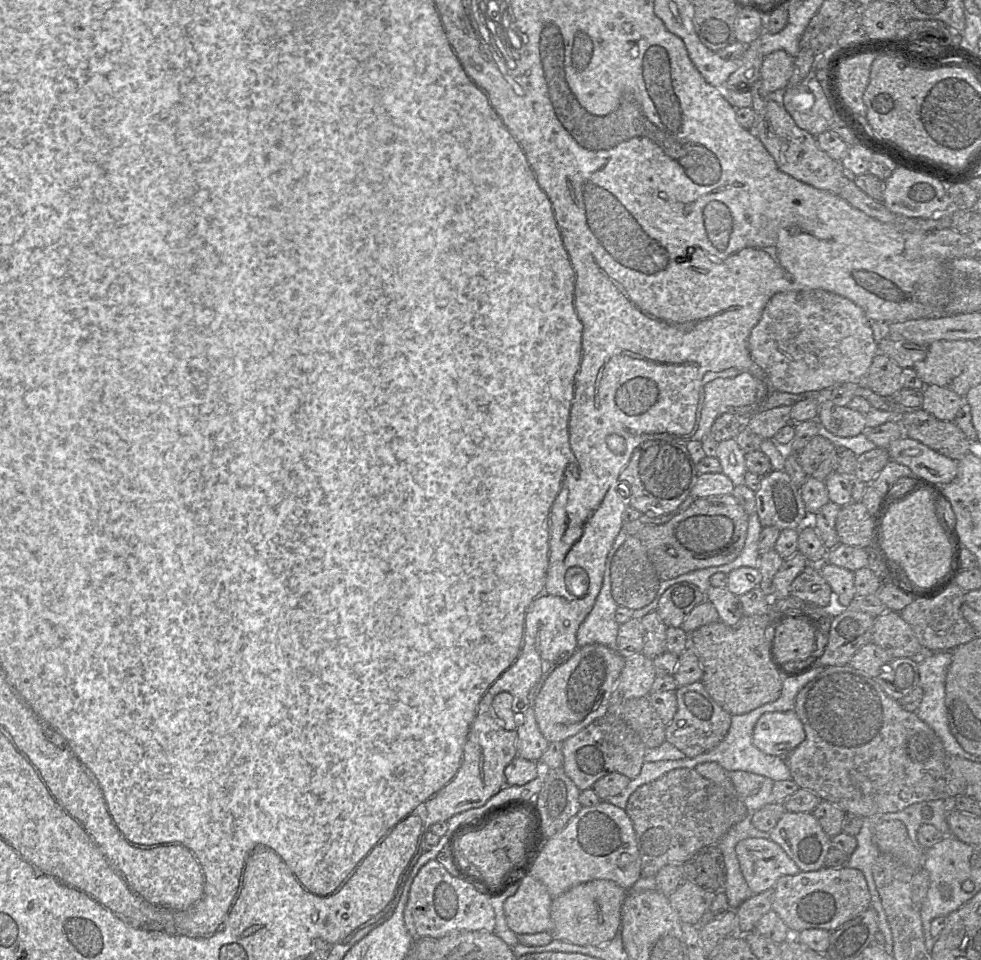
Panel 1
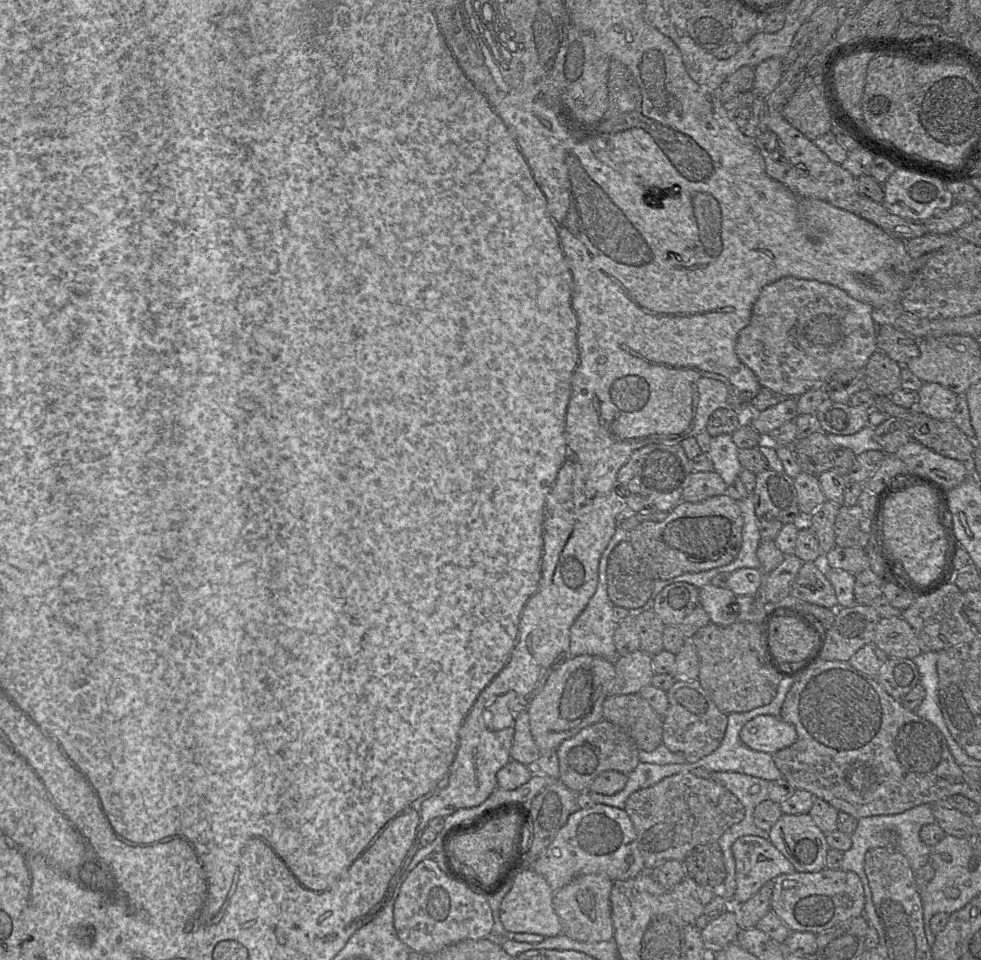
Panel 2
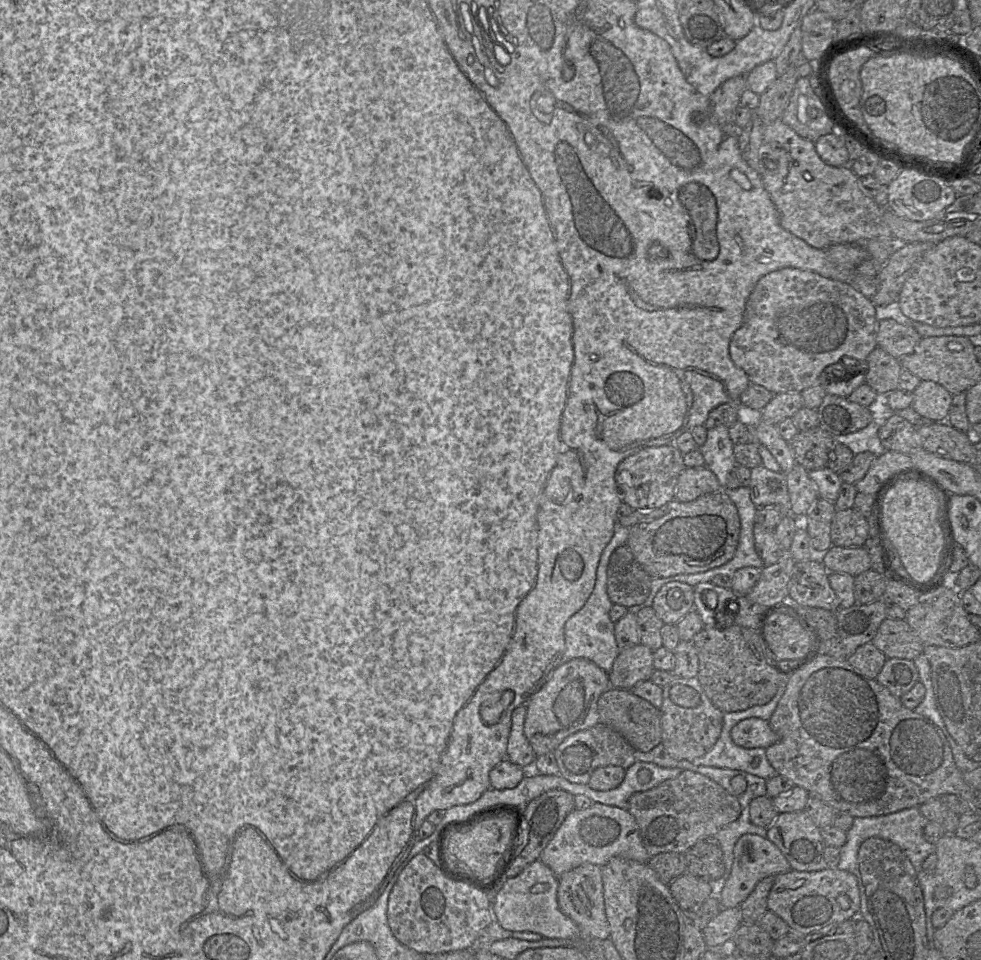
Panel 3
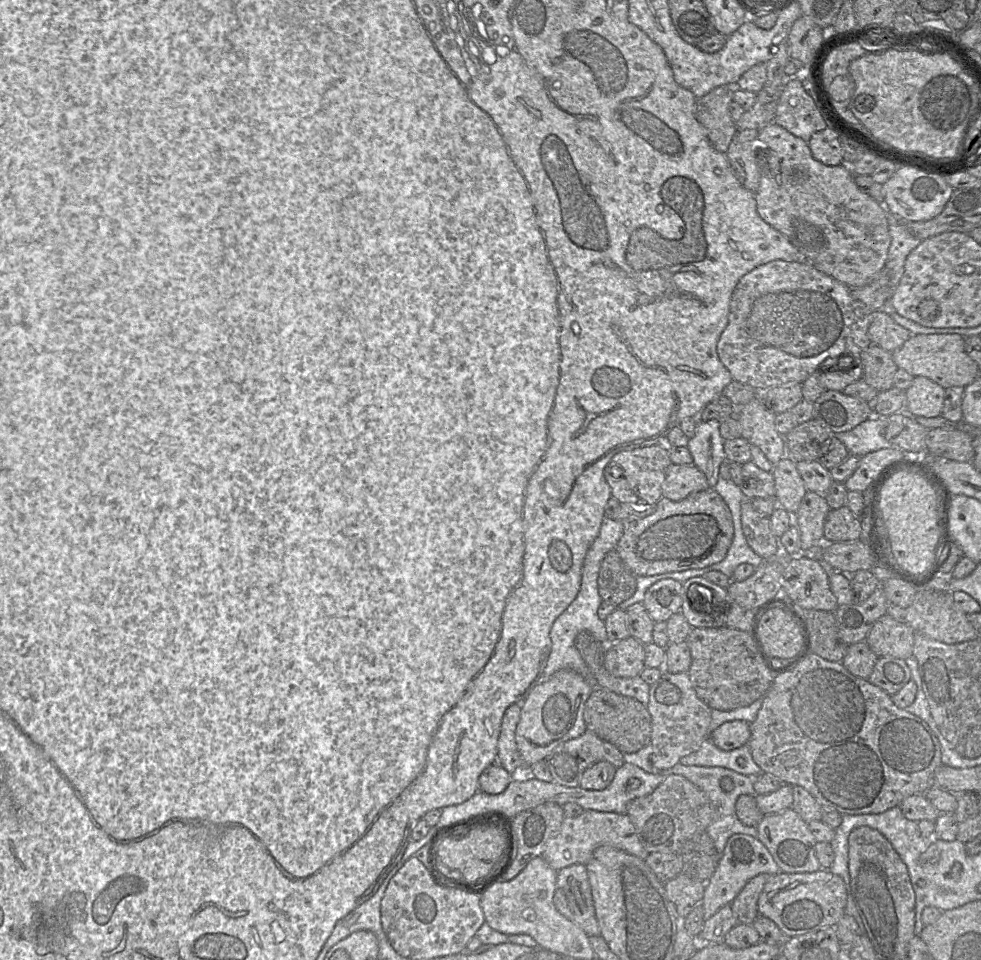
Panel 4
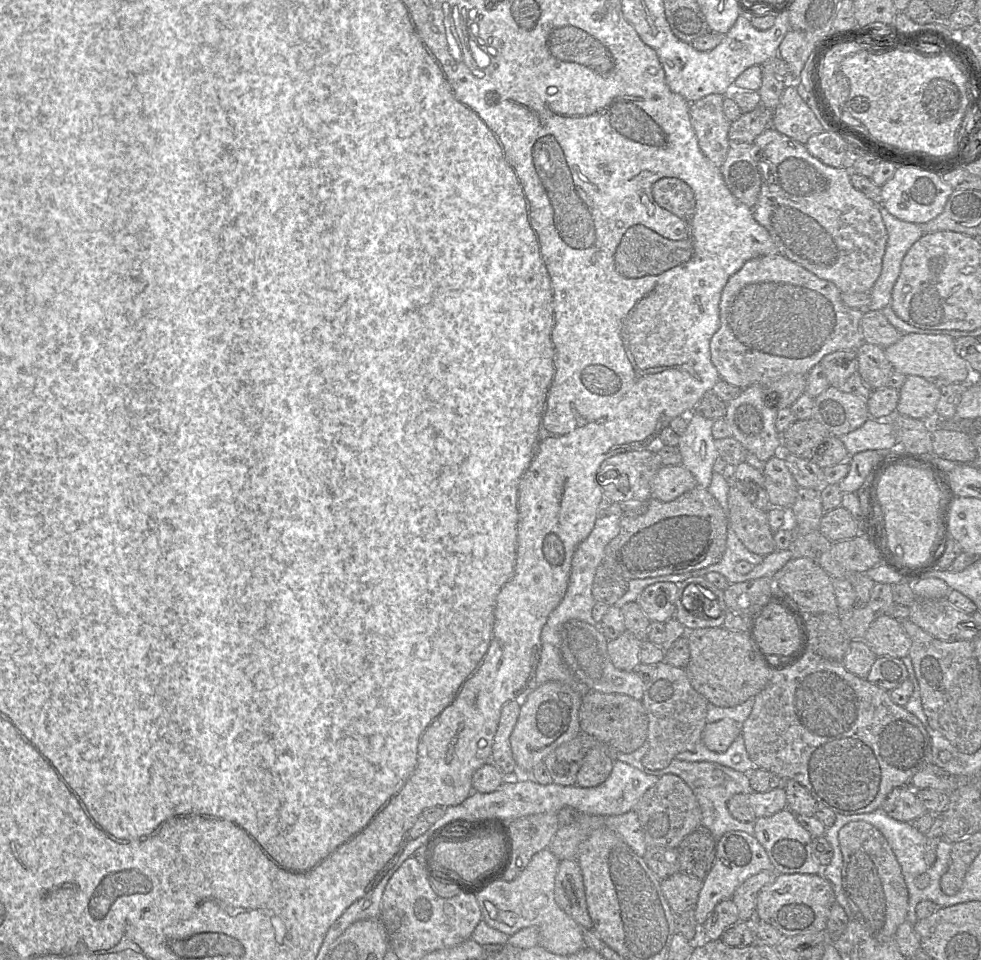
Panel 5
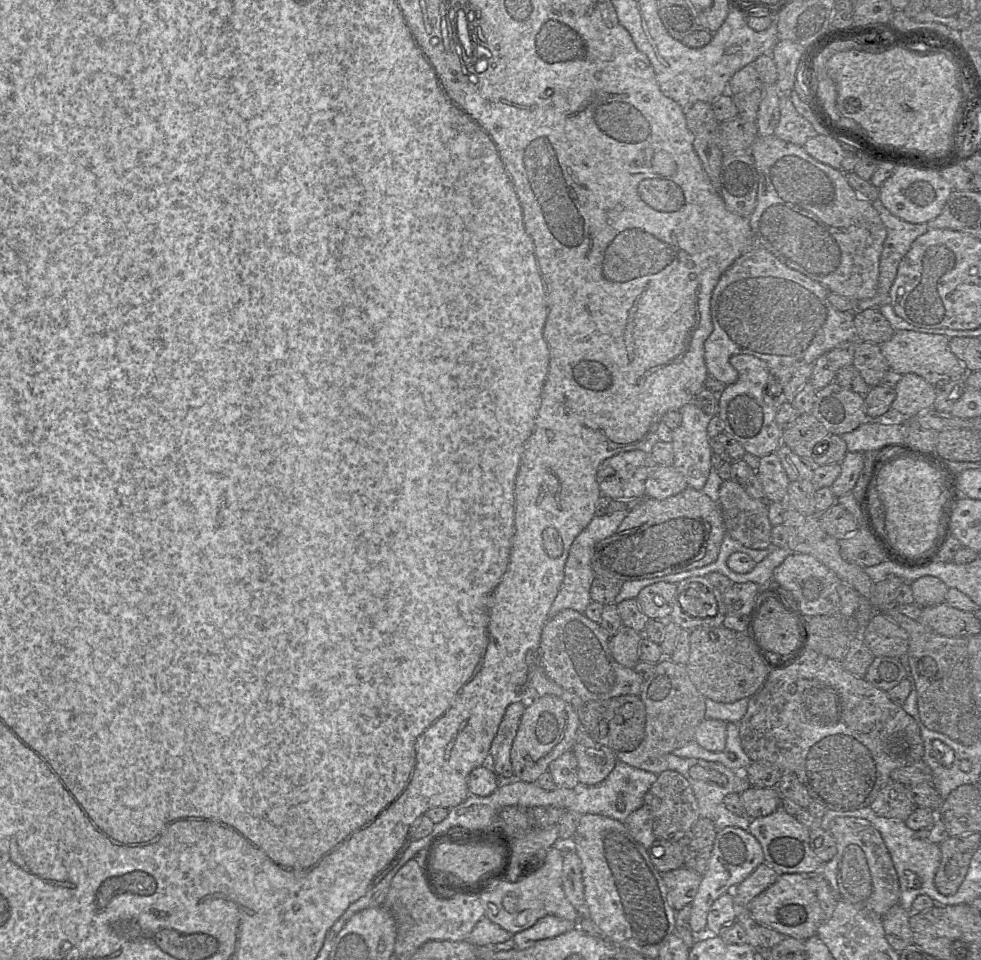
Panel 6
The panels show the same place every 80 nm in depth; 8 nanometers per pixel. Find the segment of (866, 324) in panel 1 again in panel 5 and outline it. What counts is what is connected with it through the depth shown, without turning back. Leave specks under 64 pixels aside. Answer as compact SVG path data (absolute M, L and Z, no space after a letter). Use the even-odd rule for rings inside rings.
M780 254L765 255L748 260L740 270L734 273L725 285L719 304L720 327L710 340L710 355L713 365L716 367L720 379L741 389L753 384L769 386L782 376L787 374L806 375L821 362L824 356L839 350L857 350L864 342L861 331L861 319L863 311L846 306L841 299L841 291L830 281L818 278L799 264L785 258Z

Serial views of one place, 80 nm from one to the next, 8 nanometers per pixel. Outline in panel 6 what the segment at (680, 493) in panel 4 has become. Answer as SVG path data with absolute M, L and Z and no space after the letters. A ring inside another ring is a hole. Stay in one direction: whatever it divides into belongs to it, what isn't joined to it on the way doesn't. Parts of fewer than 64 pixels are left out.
M656 466L645 483L645 497L664 499L688 487L684 476L673 466Z

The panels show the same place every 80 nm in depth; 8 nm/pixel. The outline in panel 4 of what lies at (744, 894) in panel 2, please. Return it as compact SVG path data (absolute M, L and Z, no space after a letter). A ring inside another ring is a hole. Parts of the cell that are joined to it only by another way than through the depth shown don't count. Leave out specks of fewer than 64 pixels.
M736 833L729 837L717 868L711 878L705 883L704 895L701 901L704 921L725 905L730 905L746 883L759 874L773 875L779 868L765 845L750 835Z

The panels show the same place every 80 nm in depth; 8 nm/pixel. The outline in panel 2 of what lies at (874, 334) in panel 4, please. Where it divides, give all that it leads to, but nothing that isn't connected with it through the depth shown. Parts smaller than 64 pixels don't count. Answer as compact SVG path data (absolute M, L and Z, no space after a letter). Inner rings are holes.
M892 324L879 325L876 344L878 350L903 367L909 360L918 357L921 352L919 338L899 331Z

